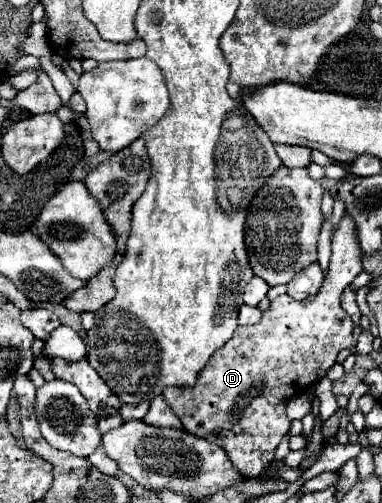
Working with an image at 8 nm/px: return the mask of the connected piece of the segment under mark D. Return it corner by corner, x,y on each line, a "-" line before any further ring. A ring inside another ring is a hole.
342,216
332,238
332,256
328,276
320,290
310,296
310,300
294,300
290,296
278,296
272,300
270,308
262,314
258,324
238,326
234,336
210,358
210,362
198,374
198,382
190,388
164,388
162,398
170,404
176,416
180,416
184,430
204,436
210,442
220,444
232,464
244,474
256,478
268,462
272,462
274,452
282,436
290,430
290,418
286,416
286,404
296,394
308,390
316,380
326,376
326,370
336,362
340,350
352,346
354,322
350,314
340,306
340,296
344,288
362,272
362,248
358,248
358,236
354,236
354,220

